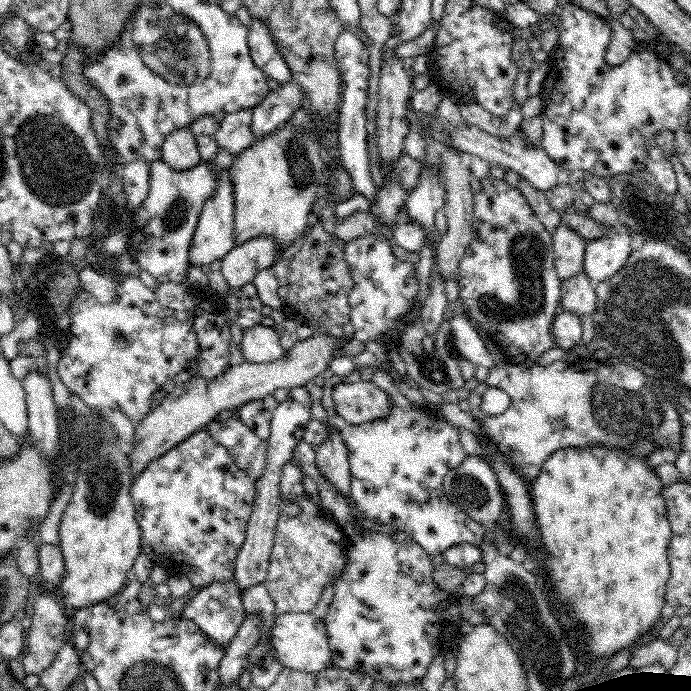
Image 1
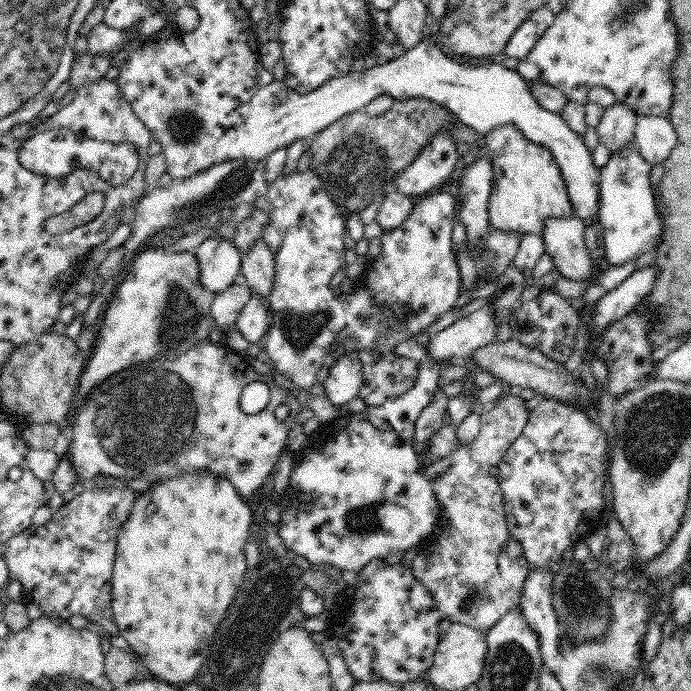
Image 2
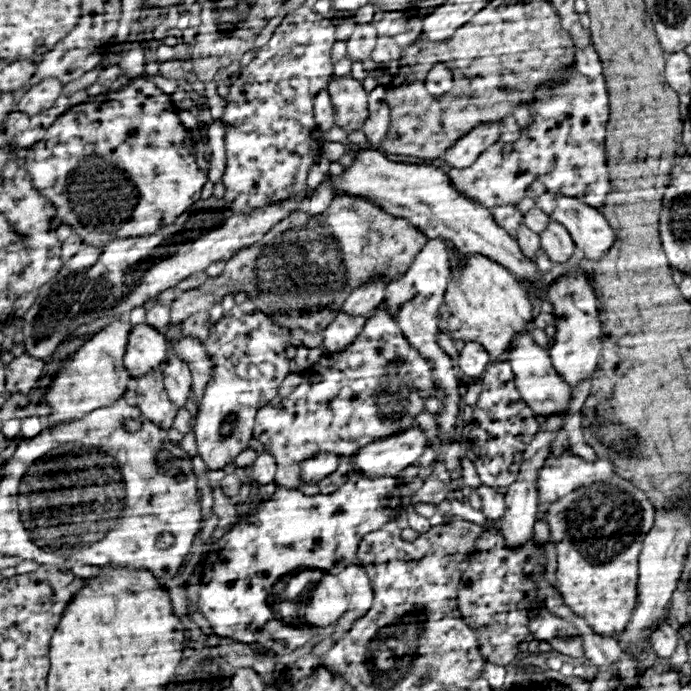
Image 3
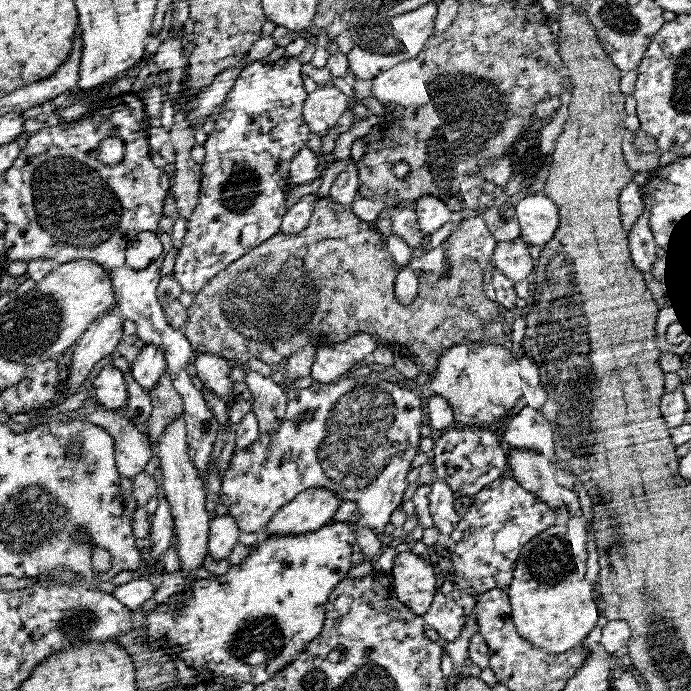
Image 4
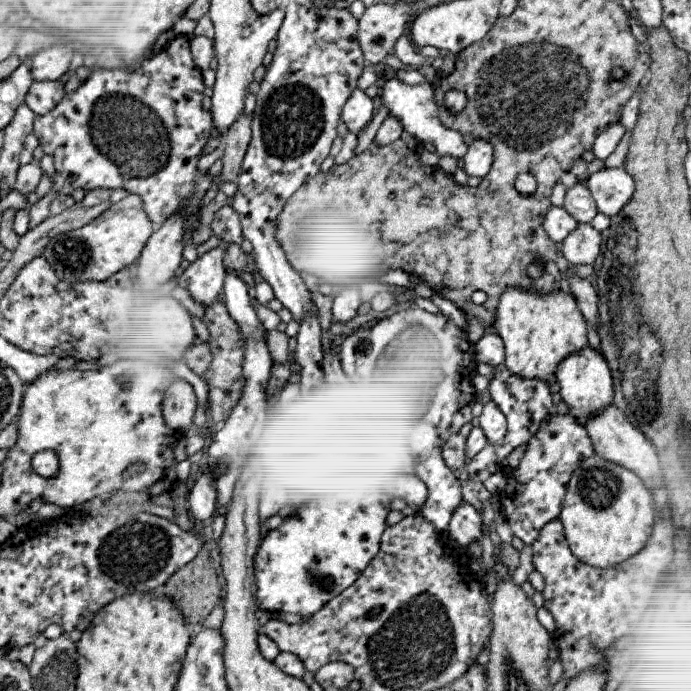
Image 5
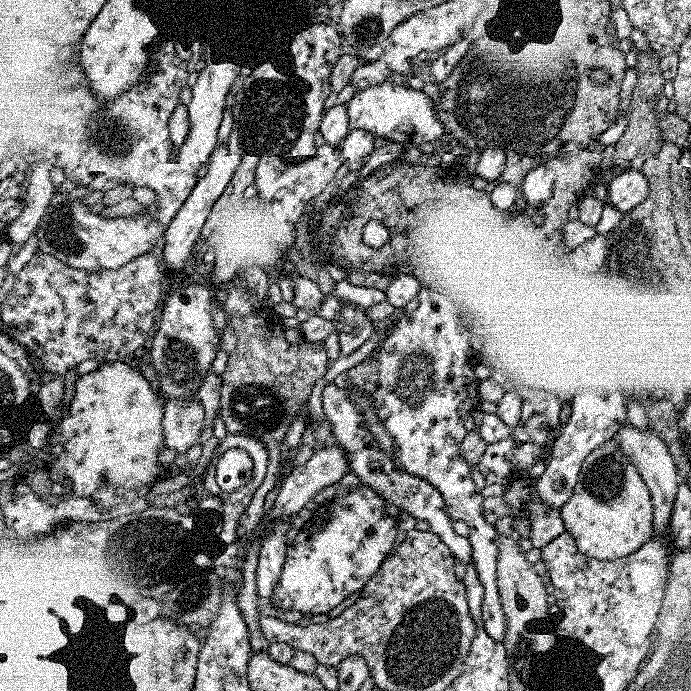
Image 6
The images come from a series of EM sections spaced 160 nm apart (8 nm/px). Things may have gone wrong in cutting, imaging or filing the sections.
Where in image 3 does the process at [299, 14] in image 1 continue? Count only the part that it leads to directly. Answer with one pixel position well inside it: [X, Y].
[512, 47]

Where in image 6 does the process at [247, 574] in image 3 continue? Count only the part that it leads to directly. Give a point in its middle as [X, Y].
[343, 546]

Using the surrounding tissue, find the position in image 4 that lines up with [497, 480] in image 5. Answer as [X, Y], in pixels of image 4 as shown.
[441, 549]

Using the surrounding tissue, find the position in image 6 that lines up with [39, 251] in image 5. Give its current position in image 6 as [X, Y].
[55, 251]

